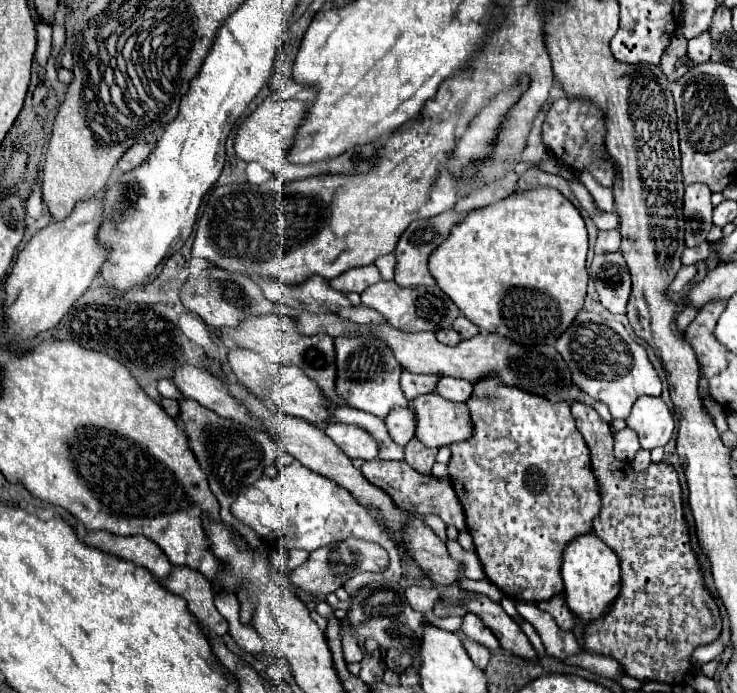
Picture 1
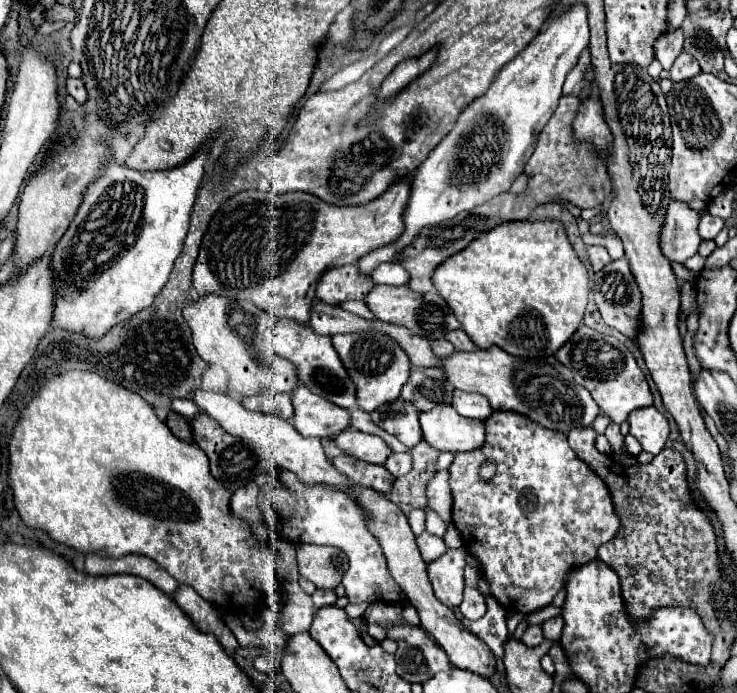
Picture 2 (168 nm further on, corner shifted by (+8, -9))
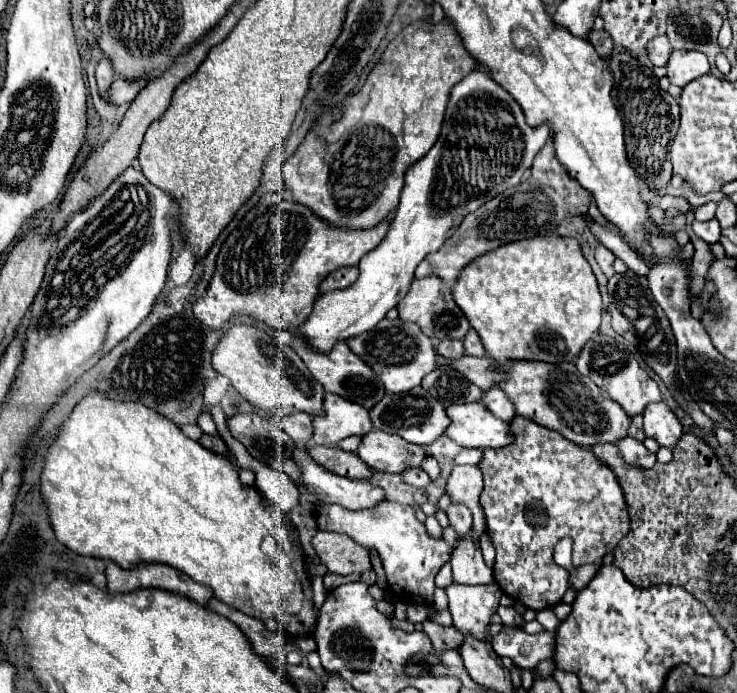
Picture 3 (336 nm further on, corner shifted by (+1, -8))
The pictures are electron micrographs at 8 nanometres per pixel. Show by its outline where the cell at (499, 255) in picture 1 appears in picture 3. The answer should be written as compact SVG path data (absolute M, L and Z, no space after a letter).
M553 234L553 236L533 236L531 240L517 240L517 242L511 242L511 244L503 244L503 248L497 248L495 252L485 252L483 256L479 256L479 260L471 260L471 264L467 268L463 268L463 276L459 276L459 280L453 284L451 292L453 292L453 300L463 310L469 324L477 330L487 354L495 362L503 362L503 360L505 362L507 360L543 360L543 362L551 362L551 364L571 362L571 358L579 354L579 350L593 336L593 332L597 332L597 328L601 324L603 304L601 304L601 294L599 294L595 274L593 274L589 262L585 260L579 242L575 238L565 238L565 236L557 236L557 234Z

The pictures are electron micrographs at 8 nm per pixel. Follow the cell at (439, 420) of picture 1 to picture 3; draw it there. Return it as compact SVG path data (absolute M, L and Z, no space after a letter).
M481 402L453 404L447 408L451 424L445 436L461 448L495 448L511 444L509 424L495 418Z

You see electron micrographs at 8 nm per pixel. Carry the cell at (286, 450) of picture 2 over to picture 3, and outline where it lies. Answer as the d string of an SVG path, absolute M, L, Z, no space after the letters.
M299 446L293 450L293 460L295 464L299 466L301 470L301 486L317 496L319 502L325 502L325 504L341 504L349 510L363 510L363 508L371 508L375 504L379 504L385 494L381 488L373 486L371 482L367 480L353 480L353 478L345 478L345 476L339 476L339 474L333 474L333 472L327 472L327 468L319 466L315 460L311 460L311 456L307 456L307 446Z

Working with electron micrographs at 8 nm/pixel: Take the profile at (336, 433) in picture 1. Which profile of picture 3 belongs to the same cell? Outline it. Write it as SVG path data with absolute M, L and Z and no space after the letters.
M371 430L361 438L359 458L379 472L403 472L409 466L421 466L423 456L427 454L425 446L411 444L399 436Z

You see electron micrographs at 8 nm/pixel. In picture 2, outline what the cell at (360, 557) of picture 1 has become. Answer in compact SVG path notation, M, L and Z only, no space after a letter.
M296 545L300 575L310 579L318 589L334 589L348 569L348 557L336 547Z

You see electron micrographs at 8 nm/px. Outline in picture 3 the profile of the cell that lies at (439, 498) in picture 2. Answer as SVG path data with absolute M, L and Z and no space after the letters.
M455 466L445 492L453 504L465 504L475 514L475 524L485 530L485 516L479 508L479 494L483 490L483 474L475 466Z

